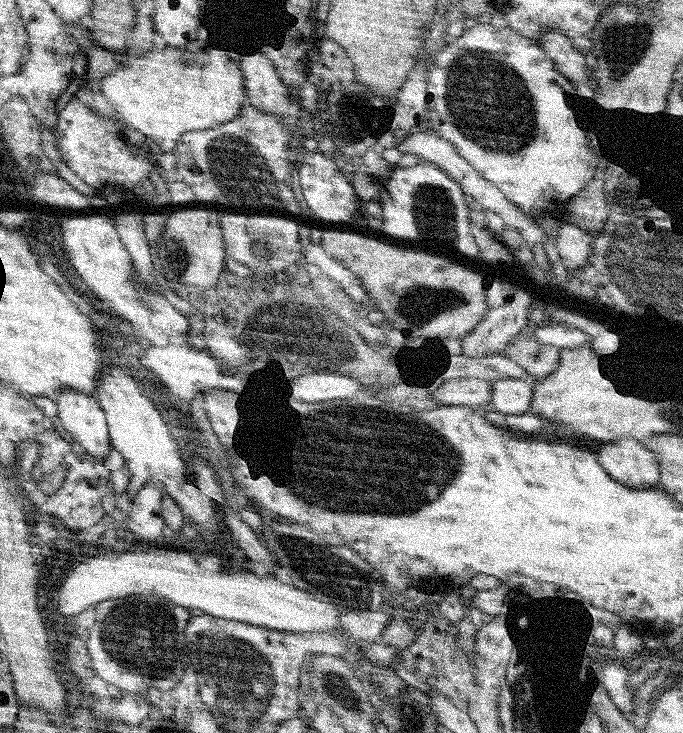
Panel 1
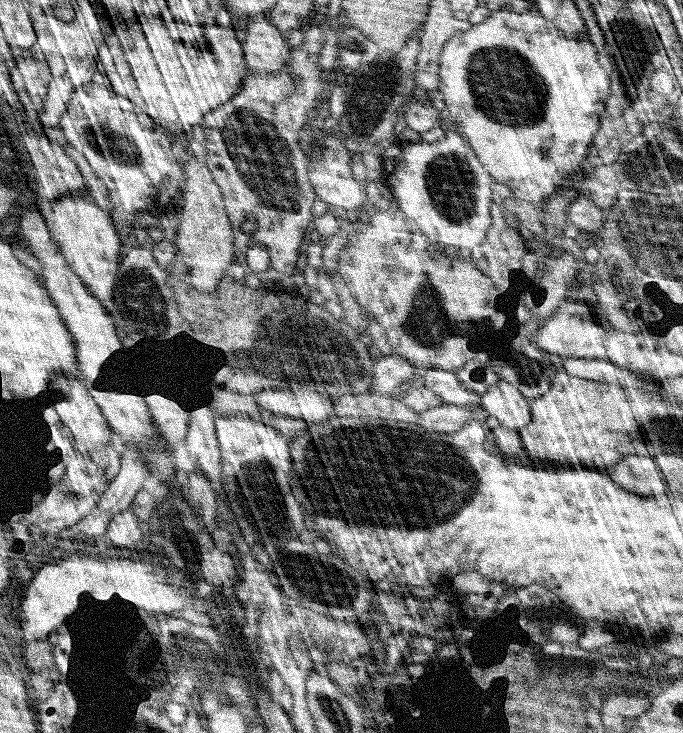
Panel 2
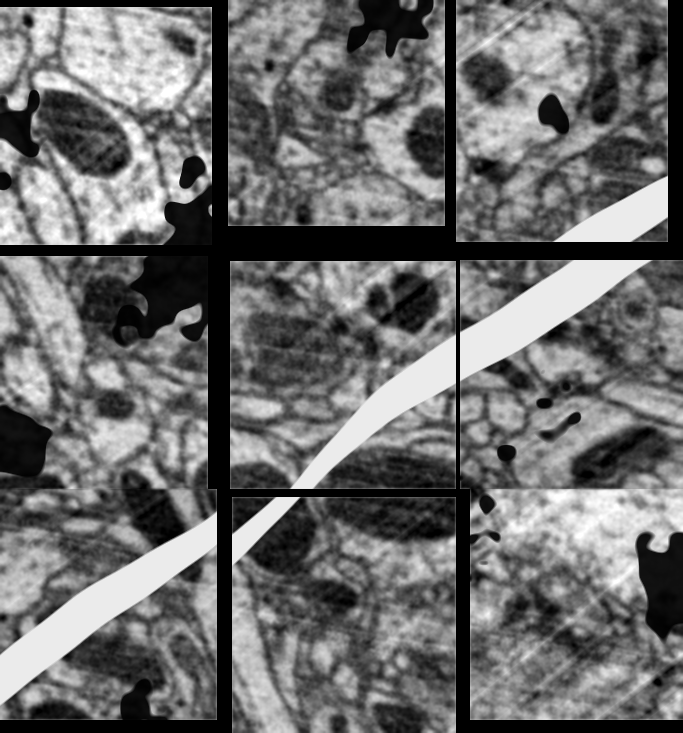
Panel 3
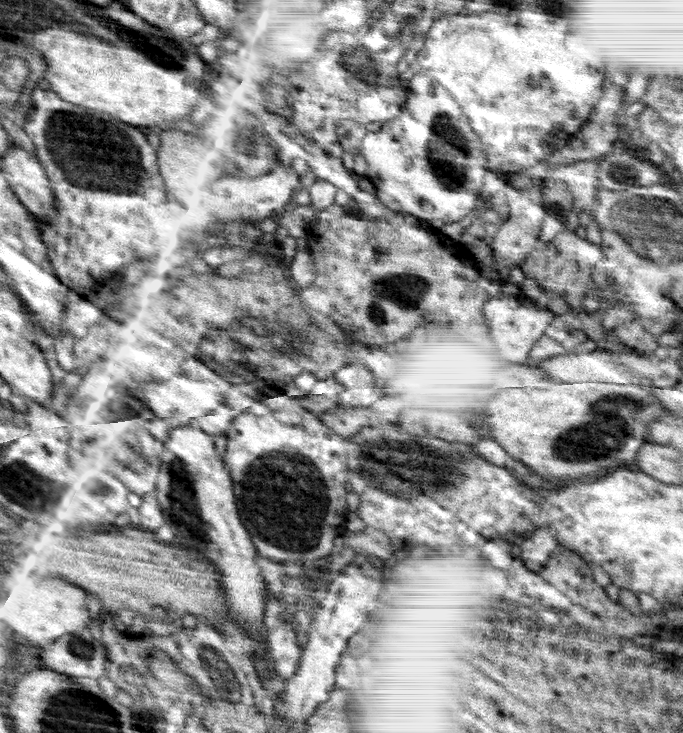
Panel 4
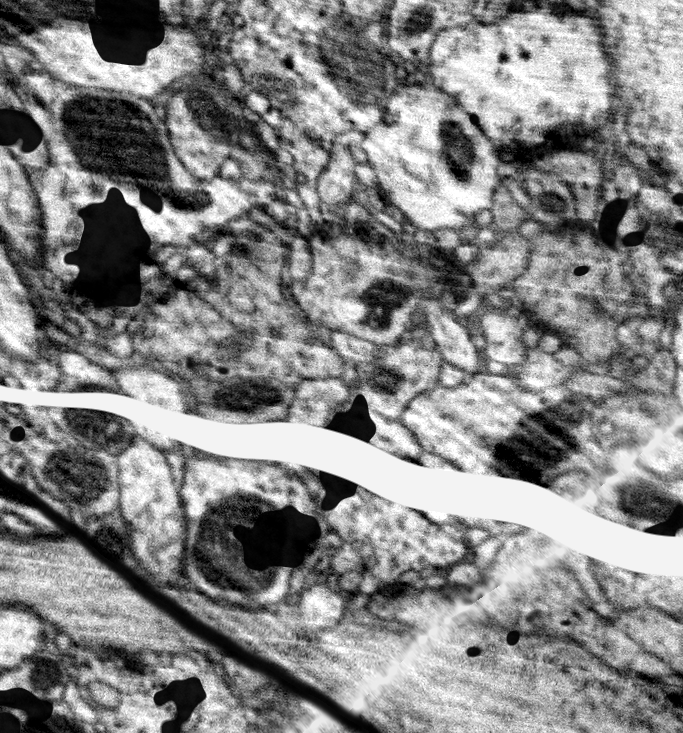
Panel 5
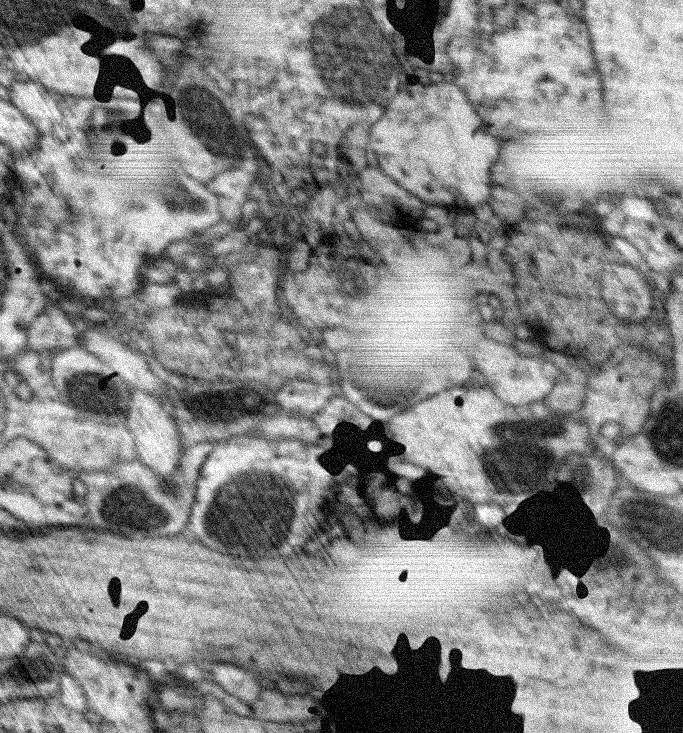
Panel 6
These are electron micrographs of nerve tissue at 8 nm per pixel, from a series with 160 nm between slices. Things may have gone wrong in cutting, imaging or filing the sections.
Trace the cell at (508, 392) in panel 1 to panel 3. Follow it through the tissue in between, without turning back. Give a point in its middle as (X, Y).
(503, 409)

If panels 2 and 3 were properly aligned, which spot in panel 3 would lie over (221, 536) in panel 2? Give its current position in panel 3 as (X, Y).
(202, 512)

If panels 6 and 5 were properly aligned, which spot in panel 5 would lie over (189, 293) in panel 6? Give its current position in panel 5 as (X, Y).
(181, 289)

